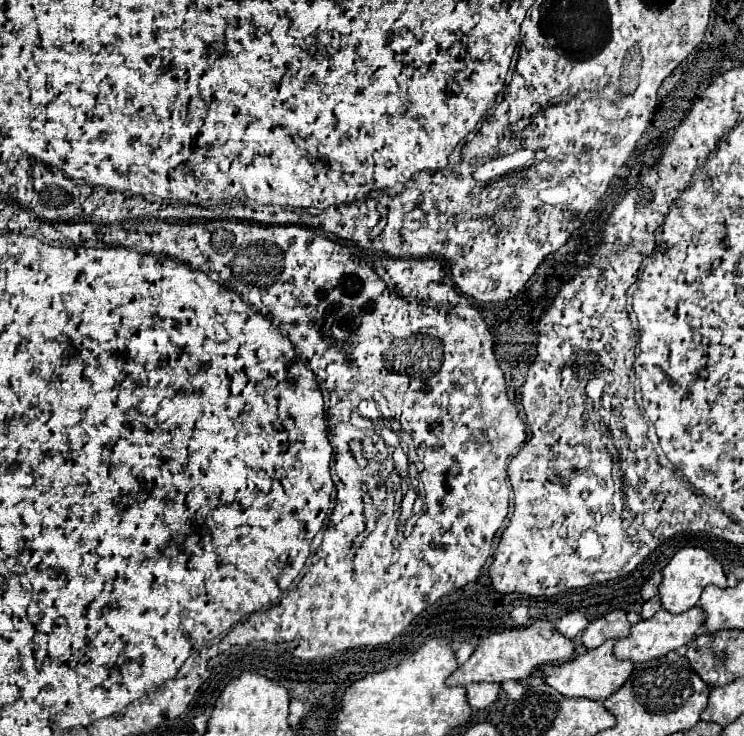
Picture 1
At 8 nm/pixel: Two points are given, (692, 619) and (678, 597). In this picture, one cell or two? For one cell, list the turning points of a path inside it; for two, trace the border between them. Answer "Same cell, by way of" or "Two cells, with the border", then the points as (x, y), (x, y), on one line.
Two cells, with the border (662, 609), (673, 614), (682, 614), (697, 605)

